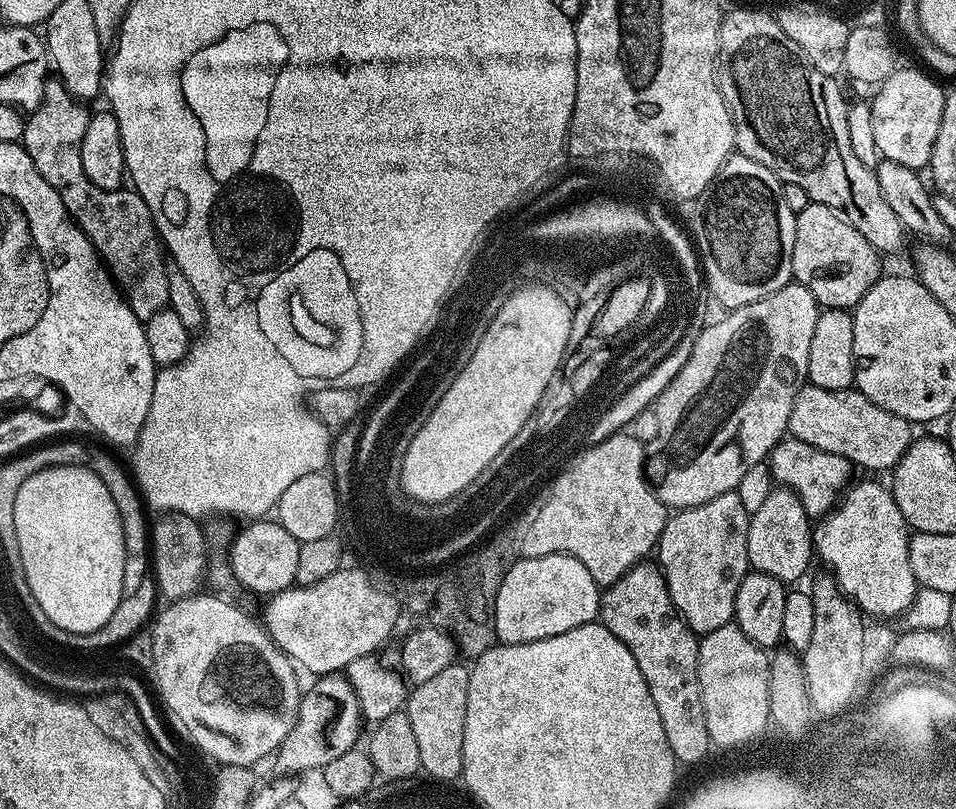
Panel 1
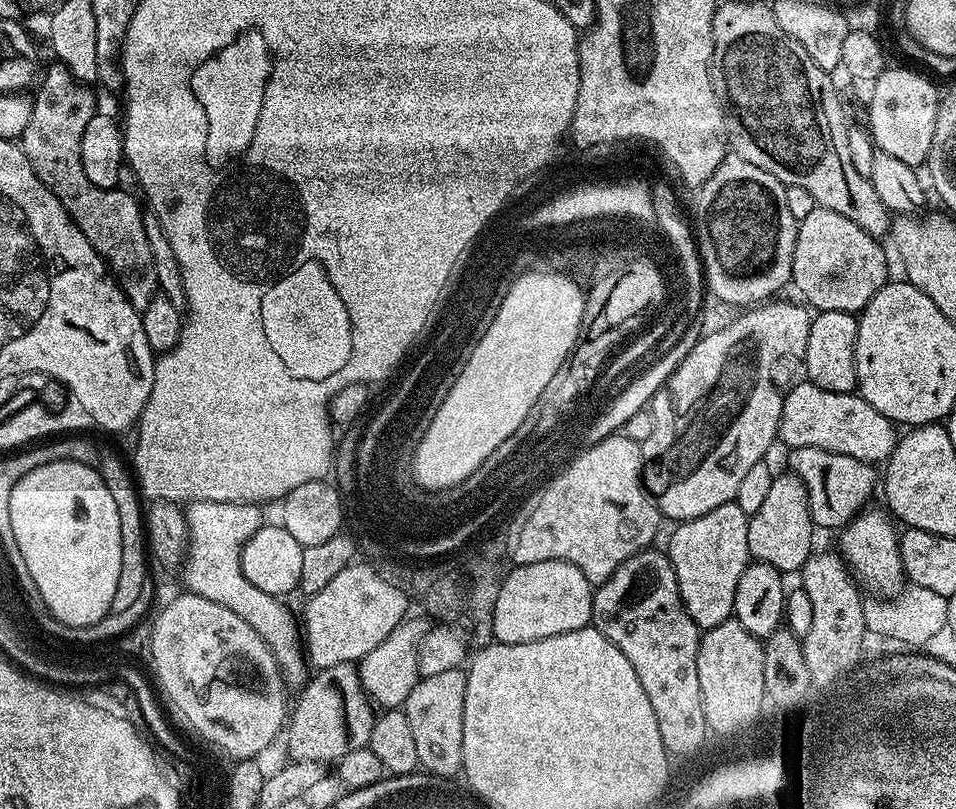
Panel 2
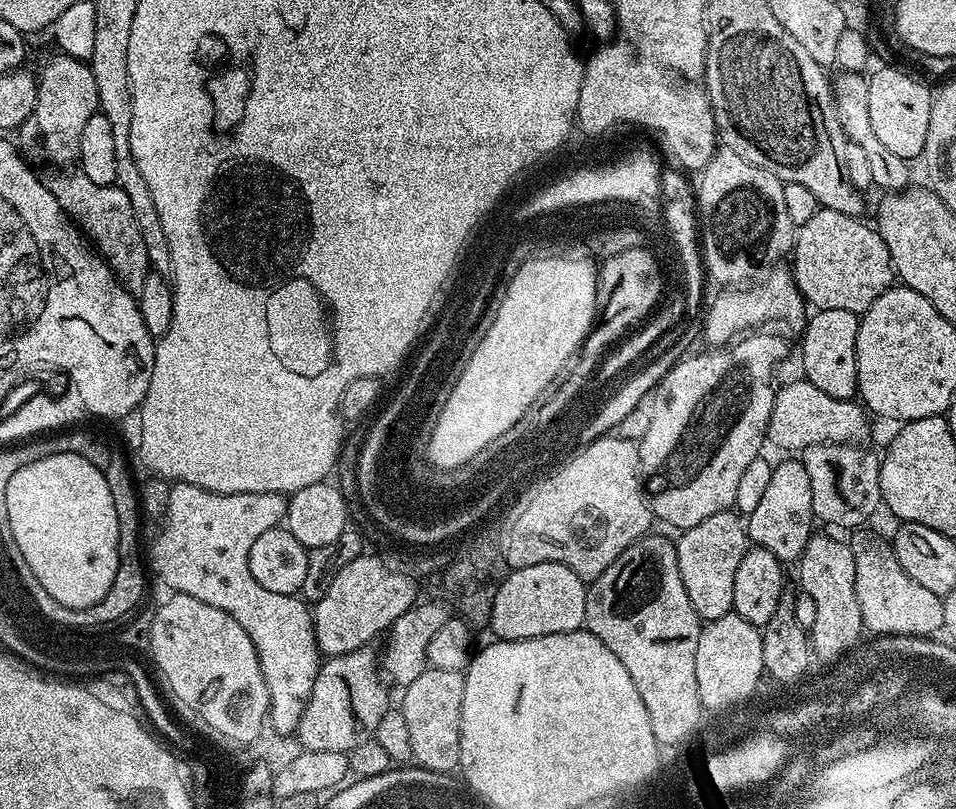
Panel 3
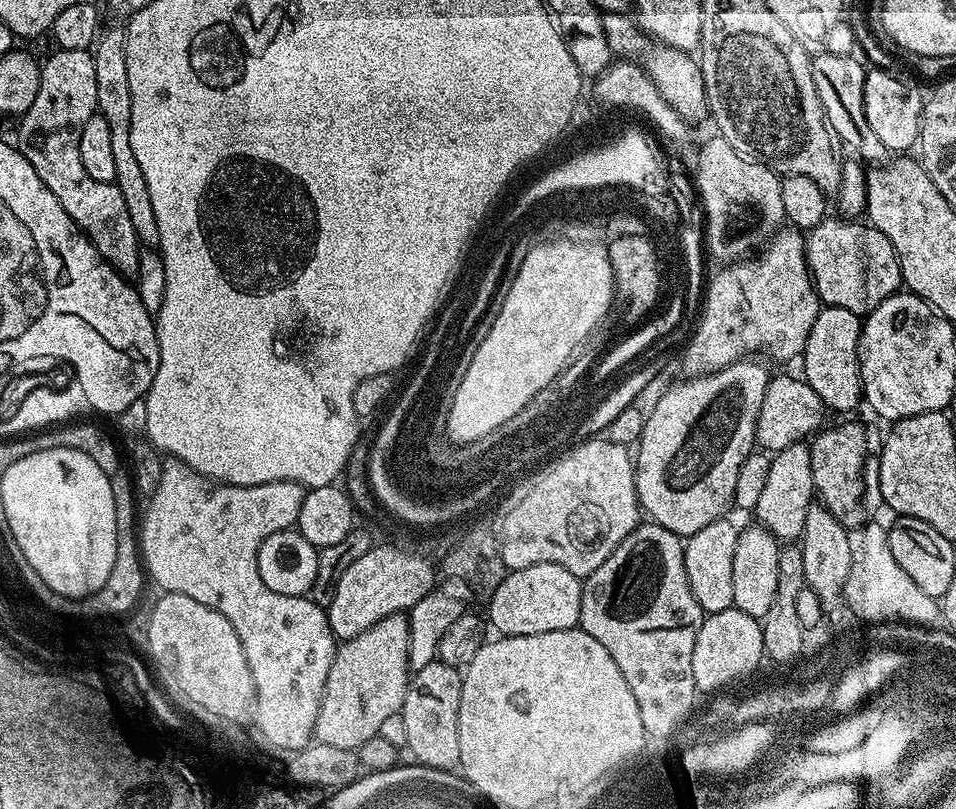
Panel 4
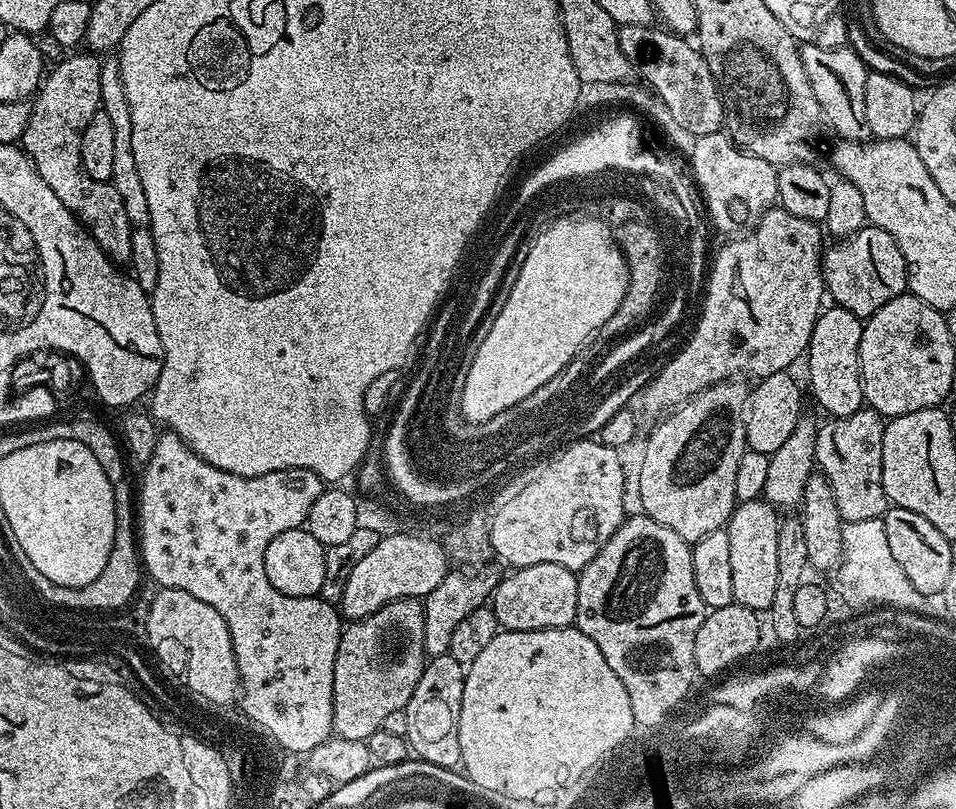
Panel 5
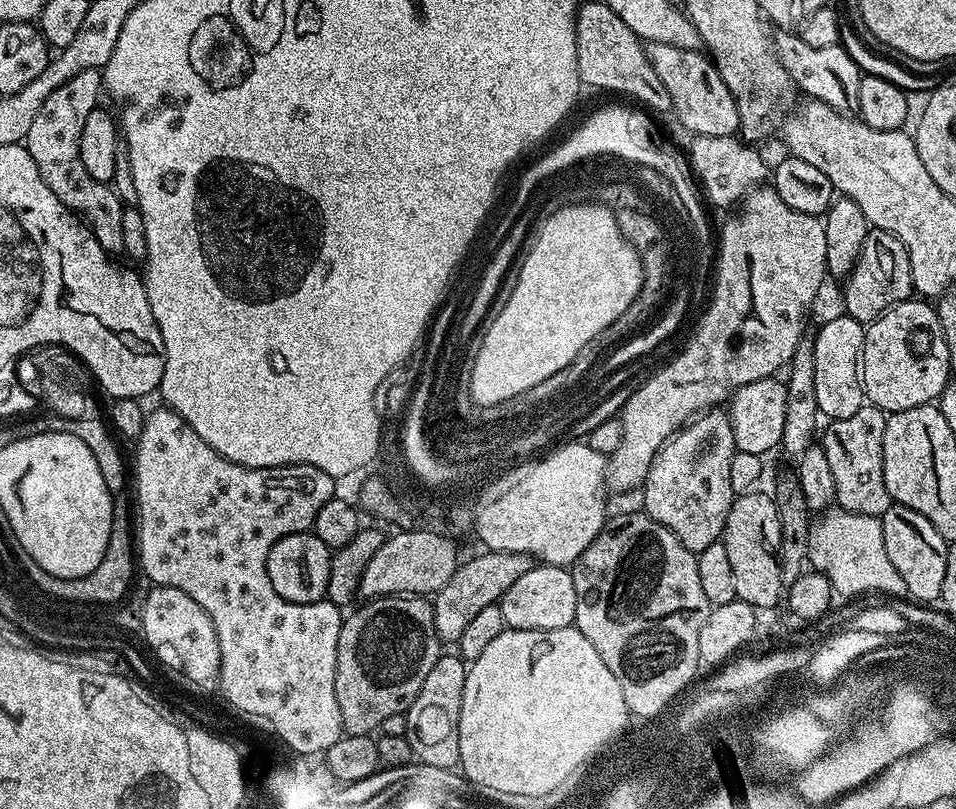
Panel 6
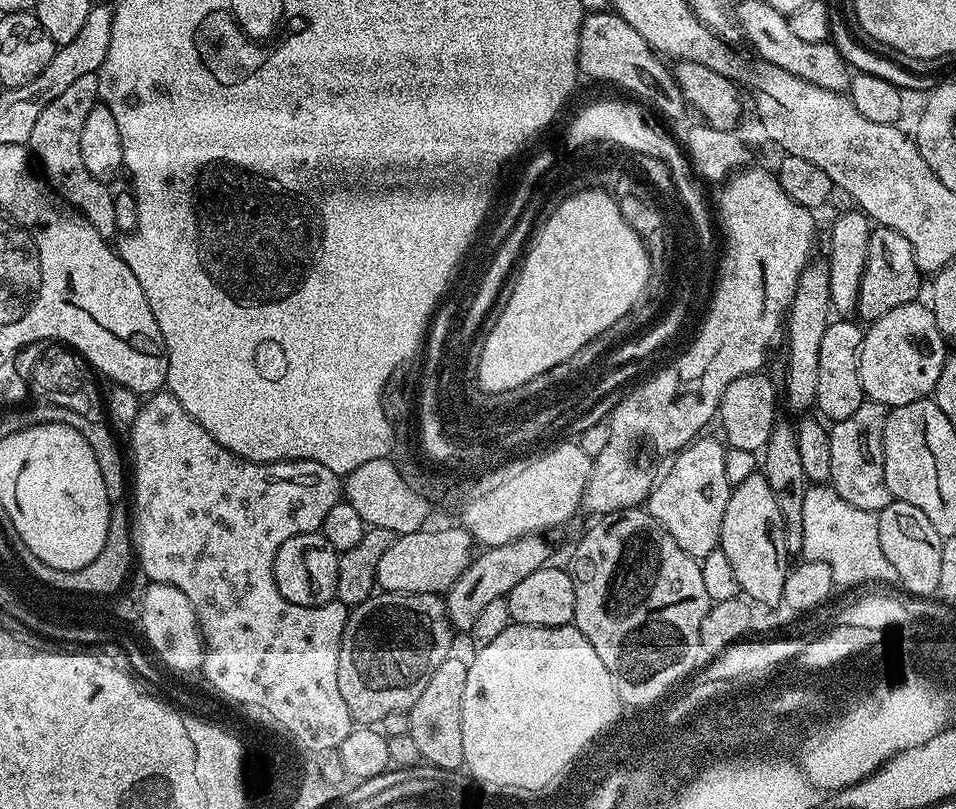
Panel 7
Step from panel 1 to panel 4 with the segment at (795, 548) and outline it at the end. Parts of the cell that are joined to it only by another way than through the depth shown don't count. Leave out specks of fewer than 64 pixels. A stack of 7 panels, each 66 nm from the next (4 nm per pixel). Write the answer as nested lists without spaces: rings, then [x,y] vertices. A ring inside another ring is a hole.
[[[801,442],[794,446],[786,446],[786,450],[772,456],[770,475],[766,478],[766,487],[762,489],[762,494],[758,498],[754,516],[755,523],[765,528],[778,541],[799,541],[806,526],[806,510],[810,510],[816,496],[814,470],[810,466],[811,453],[811,447]]]

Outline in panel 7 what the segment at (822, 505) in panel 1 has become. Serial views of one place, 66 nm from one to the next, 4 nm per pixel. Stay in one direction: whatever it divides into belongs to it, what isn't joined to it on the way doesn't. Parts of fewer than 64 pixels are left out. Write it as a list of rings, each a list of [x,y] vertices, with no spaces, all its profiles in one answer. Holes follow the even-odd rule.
[[[865,399],[862,406],[858,406],[858,410],[854,410],[854,414],[850,414],[850,418],[842,418],[835,421],[831,425],[828,437],[830,438],[830,470],[832,471],[832,478],[830,481],[831,487],[836,489],[836,493],[842,498],[846,498],[846,502],[850,502],[854,506],[858,506],[858,510],[866,510],[867,512],[879,513],[887,504],[892,501],[893,497],[890,490],[886,486],[886,470],[884,469],[884,427],[886,426],[886,418],[888,417],[889,409],[883,404],[879,404],[876,400]]]

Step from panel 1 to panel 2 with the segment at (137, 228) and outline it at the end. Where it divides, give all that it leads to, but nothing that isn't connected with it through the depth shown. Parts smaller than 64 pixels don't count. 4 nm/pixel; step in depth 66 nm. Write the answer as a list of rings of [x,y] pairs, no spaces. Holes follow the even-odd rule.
[[[52,62],[48,73],[44,76],[44,81],[42,80],[43,76],[39,81],[40,89],[32,96],[30,123],[26,125],[26,130],[20,135],[18,141],[20,148],[26,154],[36,177],[56,195],[58,202],[62,202],[62,206],[68,211],[68,217],[78,226],[78,230],[82,230],[82,234],[86,234],[90,246],[94,246],[96,253],[104,259],[113,280],[130,302],[130,306],[142,310],[146,306],[150,306],[152,299],[158,295],[158,289],[154,266],[150,258],[150,242],[146,238],[141,201],[139,199],[136,201],[128,192],[120,192],[119,187],[99,188],[94,186],[94,182],[90,182],[86,178],[80,161],[82,134],[86,131],[90,118],[94,118],[98,111],[96,96],[88,89],[91,87],[87,83],[75,80],[70,74],[70,70],[59,62]]]

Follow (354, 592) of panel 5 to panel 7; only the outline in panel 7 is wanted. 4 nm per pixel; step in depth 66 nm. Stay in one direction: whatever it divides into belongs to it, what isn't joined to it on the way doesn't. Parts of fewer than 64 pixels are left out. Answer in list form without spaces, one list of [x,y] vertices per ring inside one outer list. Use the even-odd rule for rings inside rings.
[[[464,529],[454,530],[430,530],[425,532],[411,532],[405,536],[397,535],[396,541],[382,554],[381,561],[378,562],[378,574],[376,583],[386,592],[434,592],[437,594],[447,593],[461,574],[465,572],[469,564],[474,559],[474,541],[472,535]]]

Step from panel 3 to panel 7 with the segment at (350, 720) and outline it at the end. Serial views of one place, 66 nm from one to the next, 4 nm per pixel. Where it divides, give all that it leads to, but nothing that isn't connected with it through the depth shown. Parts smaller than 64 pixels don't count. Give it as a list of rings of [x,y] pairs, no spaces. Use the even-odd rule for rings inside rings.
[[[377,591],[369,600],[349,611],[338,650],[338,690],[346,701],[353,721],[360,726],[379,725],[386,714],[407,712],[418,702],[430,683],[434,670],[446,662],[453,651],[454,629],[448,620],[448,606],[443,595],[434,592]]]

